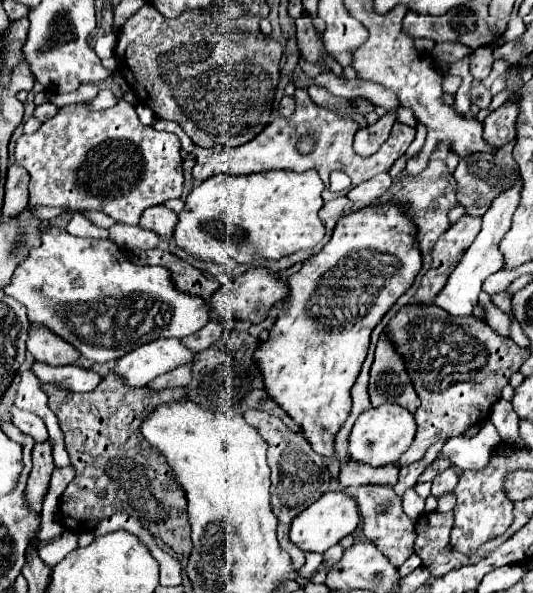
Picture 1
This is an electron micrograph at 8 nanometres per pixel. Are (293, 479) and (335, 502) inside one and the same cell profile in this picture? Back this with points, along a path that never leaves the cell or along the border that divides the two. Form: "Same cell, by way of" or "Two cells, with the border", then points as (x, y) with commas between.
Two cells, with the border (291, 540), (289, 539), (289, 533), (293, 519), (296, 519), (299, 513), (308, 509), (309, 505), (312, 505), (319, 497), (324, 496), (330, 490)

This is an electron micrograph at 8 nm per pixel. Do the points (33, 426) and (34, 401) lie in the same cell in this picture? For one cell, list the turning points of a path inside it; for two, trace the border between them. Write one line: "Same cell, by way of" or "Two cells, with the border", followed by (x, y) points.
Two cells, with the border (15, 406), (42, 418), (48, 431), (48, 438)

